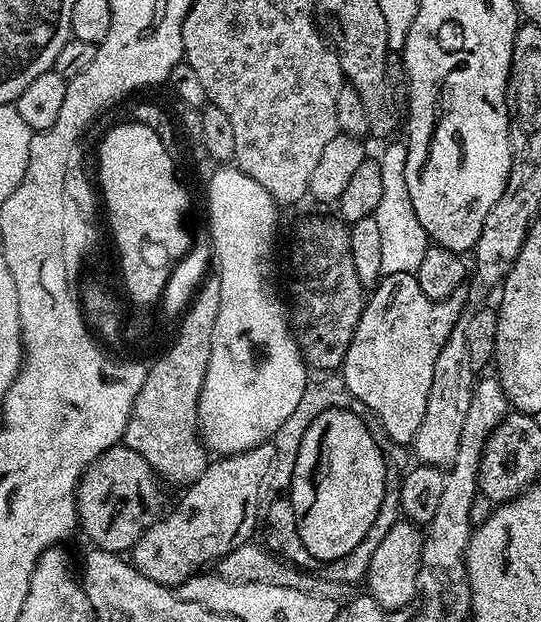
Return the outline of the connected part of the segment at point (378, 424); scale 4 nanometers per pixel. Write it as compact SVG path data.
M330 374L318 382L311 381L298 400L297 407L289 416L286 416L286 421L283 422L275 433L275 436L270 440L274 448L274 459L270 464L269 471L266 472L266 480L264 481L265 489L272 494L280 494L287 491L291 487L291 482L294 472L294 463L298 458L298 450L301 448L302 437L306 434L306 429L310 424L321 415L322 412L330 409L350 410L366 424L366 428L371 434L380 434L380 430L386 430L382 420L375 416L374 412L370 412L357 397L354 397L349 388L346 387L343 375Z

